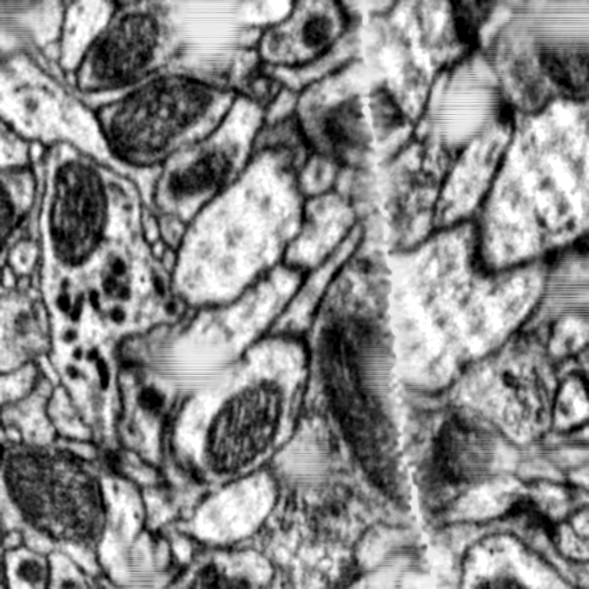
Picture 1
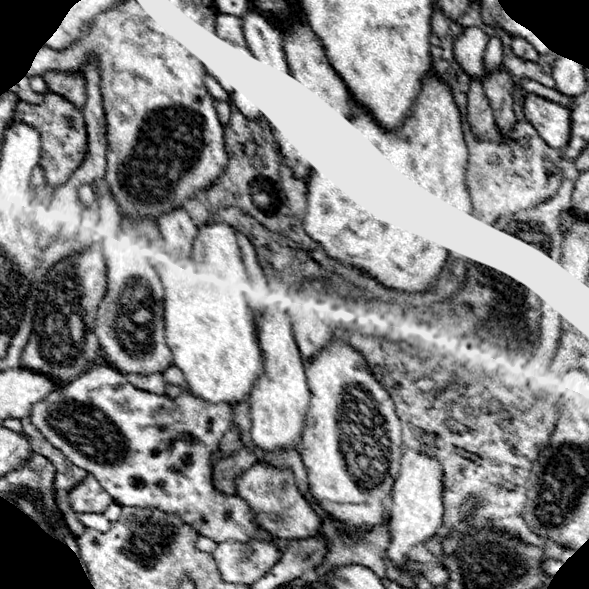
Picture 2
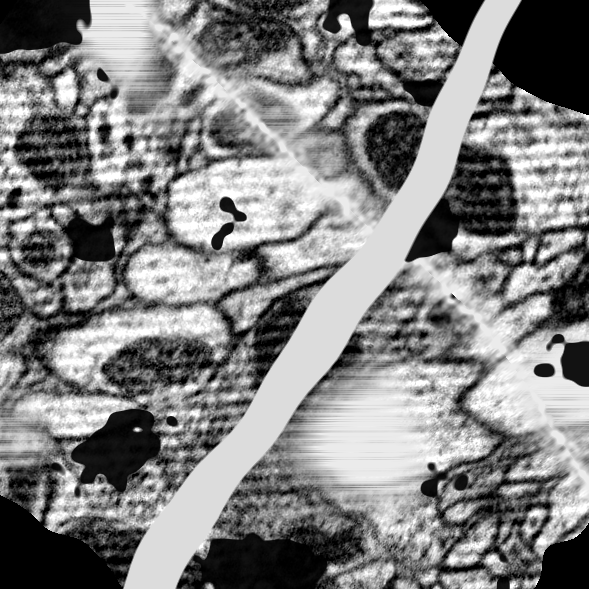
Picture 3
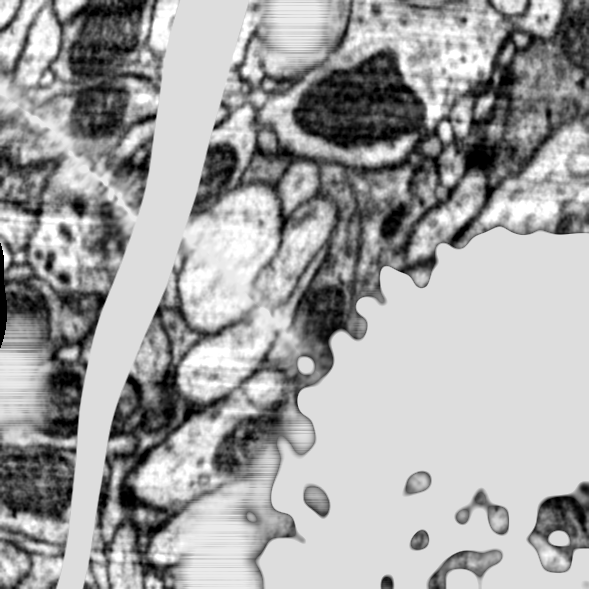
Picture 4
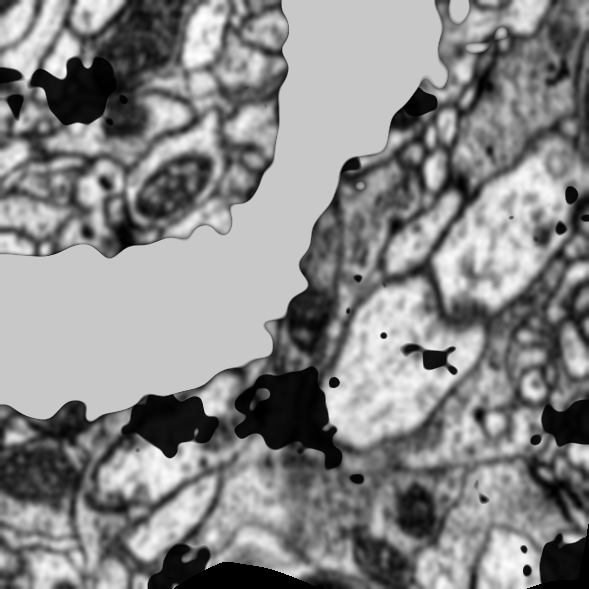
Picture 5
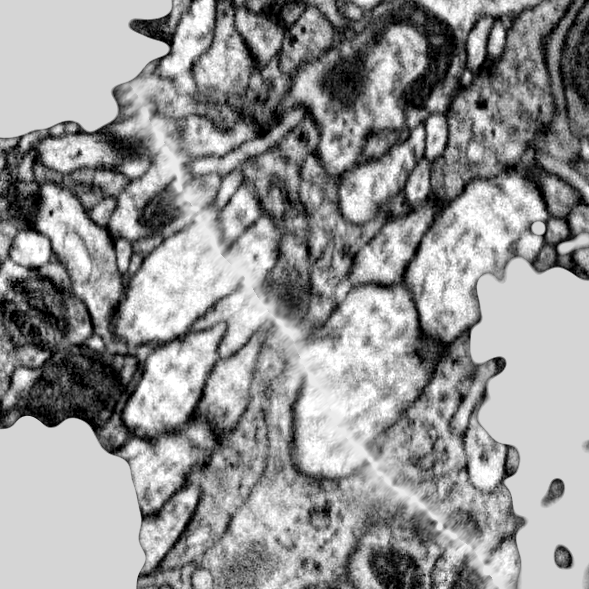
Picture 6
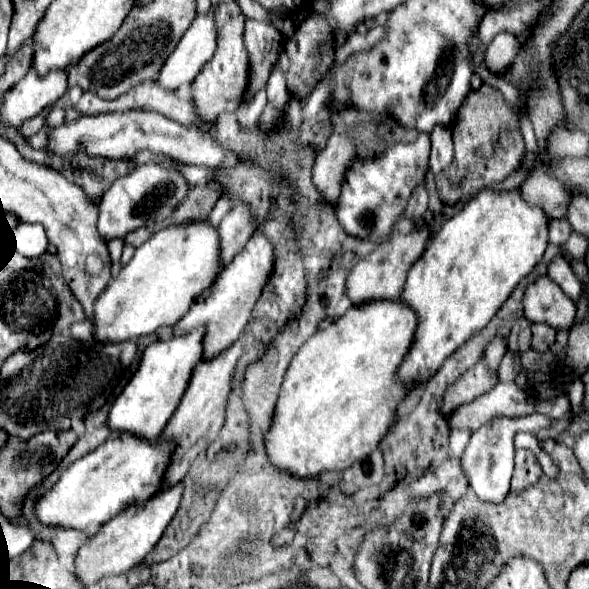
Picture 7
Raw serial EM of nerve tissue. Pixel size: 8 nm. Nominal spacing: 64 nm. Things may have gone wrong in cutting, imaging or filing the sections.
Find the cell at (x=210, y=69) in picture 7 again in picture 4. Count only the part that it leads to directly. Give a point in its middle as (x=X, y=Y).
(x=261, y=61)

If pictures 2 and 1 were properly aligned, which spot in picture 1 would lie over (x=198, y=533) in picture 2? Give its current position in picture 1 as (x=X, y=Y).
(x=61, y=358)

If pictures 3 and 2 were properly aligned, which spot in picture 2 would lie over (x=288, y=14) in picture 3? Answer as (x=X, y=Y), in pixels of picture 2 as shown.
(x=37, y=278)

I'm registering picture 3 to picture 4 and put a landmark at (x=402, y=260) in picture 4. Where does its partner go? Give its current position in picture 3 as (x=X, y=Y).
(x=432, y=350)

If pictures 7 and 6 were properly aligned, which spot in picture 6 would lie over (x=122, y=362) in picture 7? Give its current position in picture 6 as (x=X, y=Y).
(x=129, y=370)

